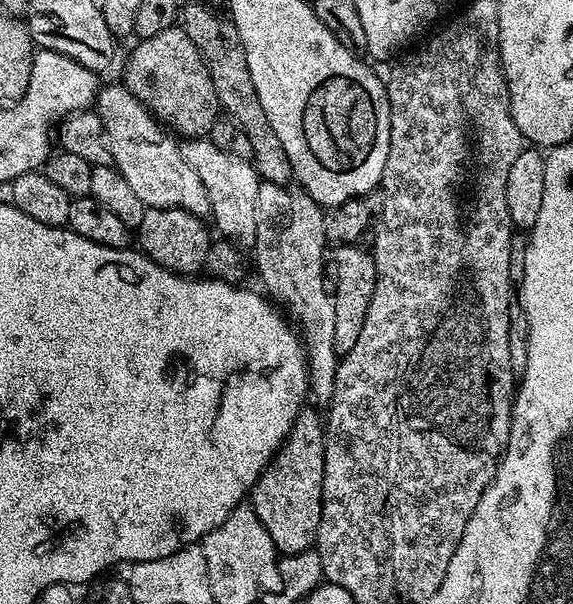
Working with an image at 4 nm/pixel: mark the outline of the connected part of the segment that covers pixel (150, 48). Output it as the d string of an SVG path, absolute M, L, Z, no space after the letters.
M174 26L163 30L163 34L155 34L155 38L138 39L136 43L125 68L125 87L138 98L149 96L147 104L152 115L162 125L170 124L178 137L208 137L219 117L219 105L215 86L211 86L211 74L195 42L183 29Z

